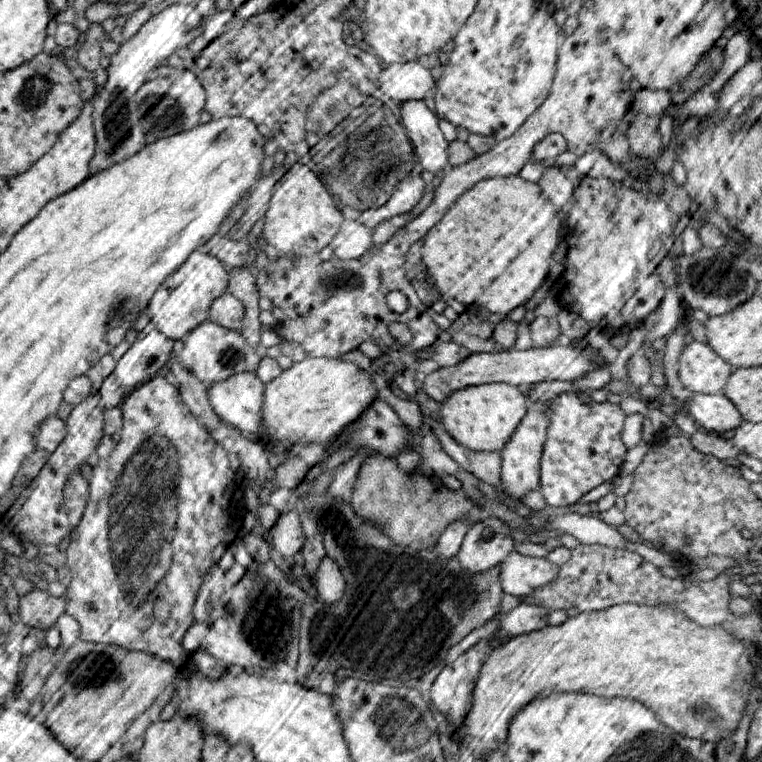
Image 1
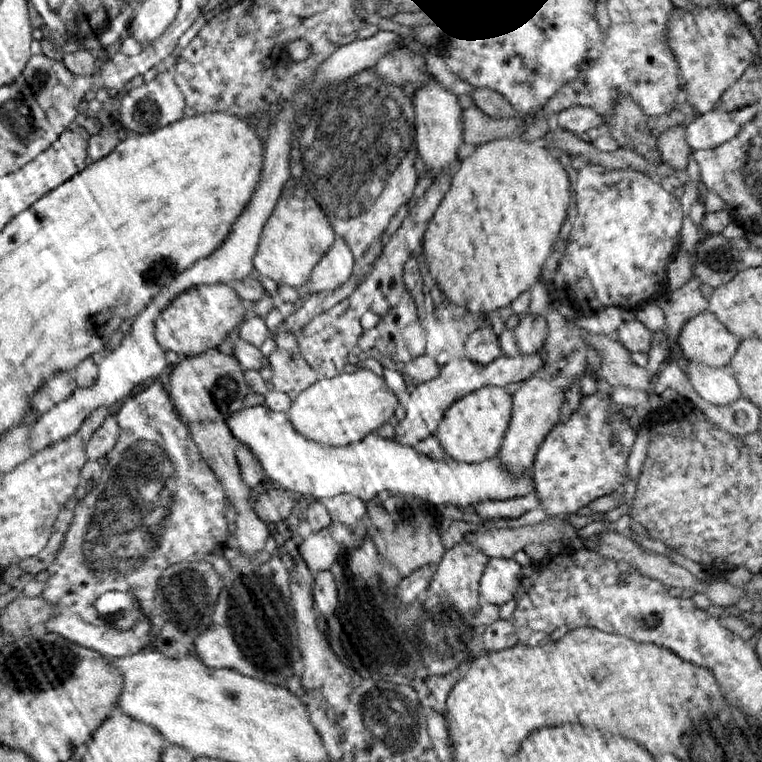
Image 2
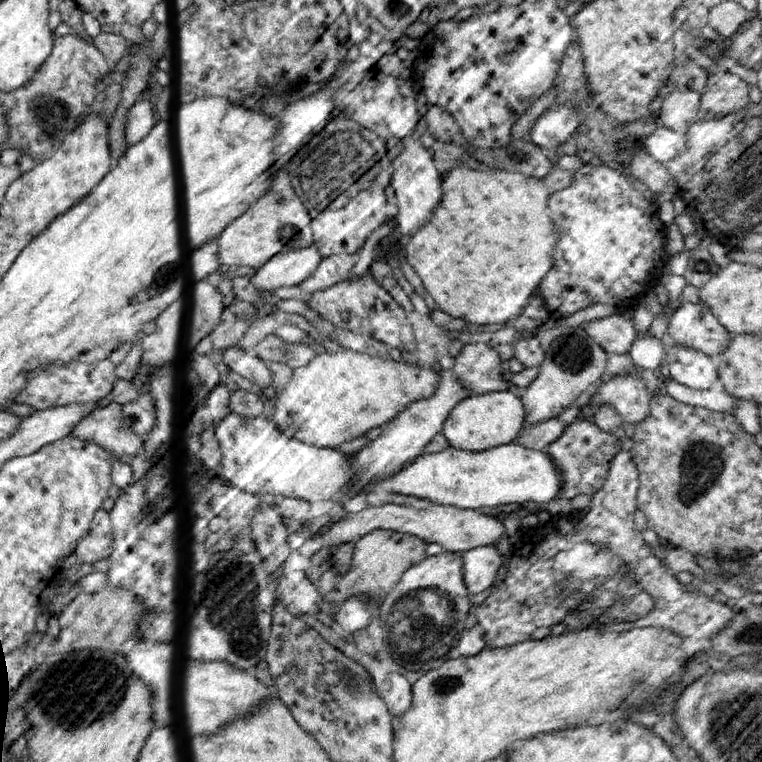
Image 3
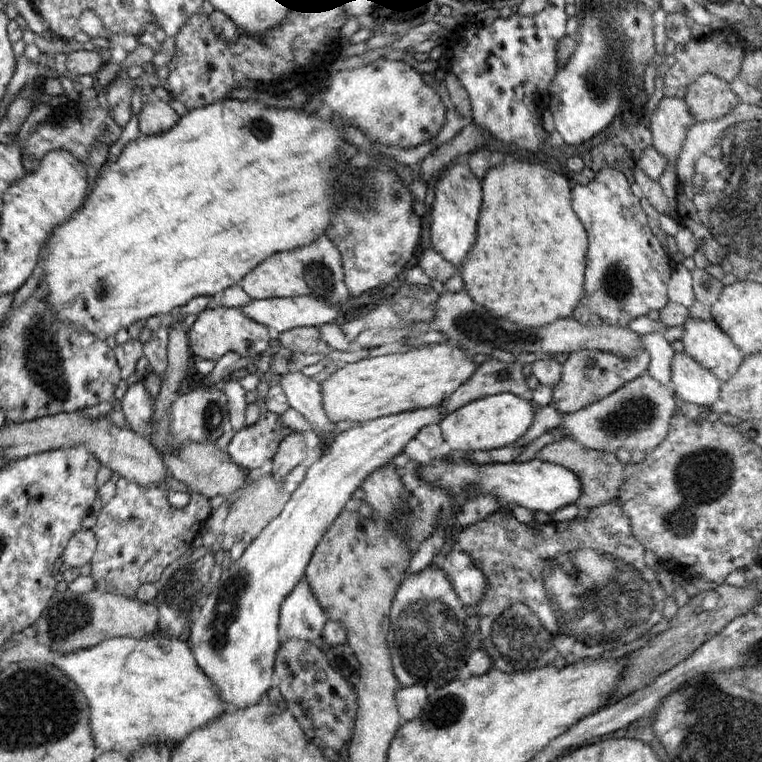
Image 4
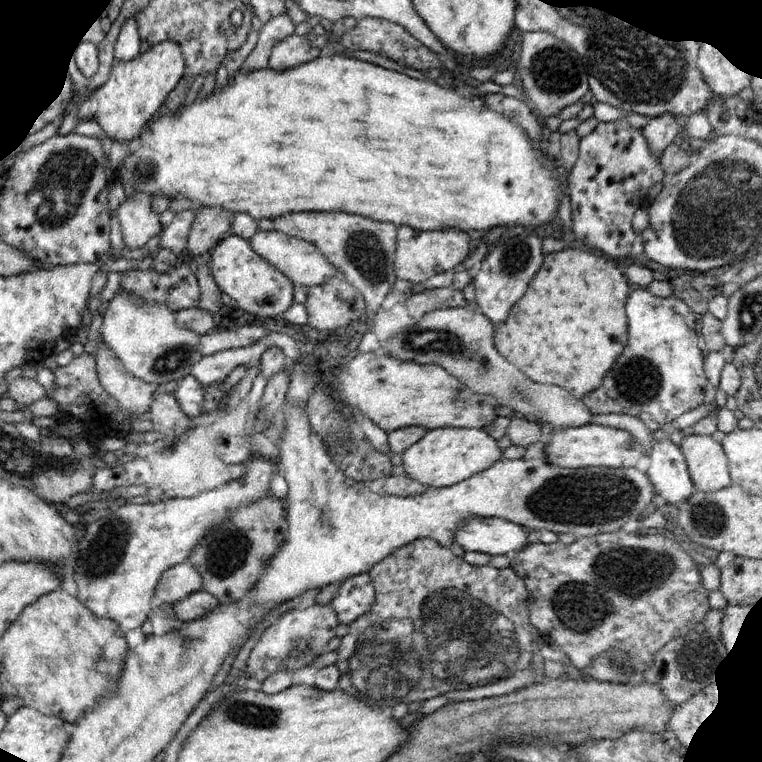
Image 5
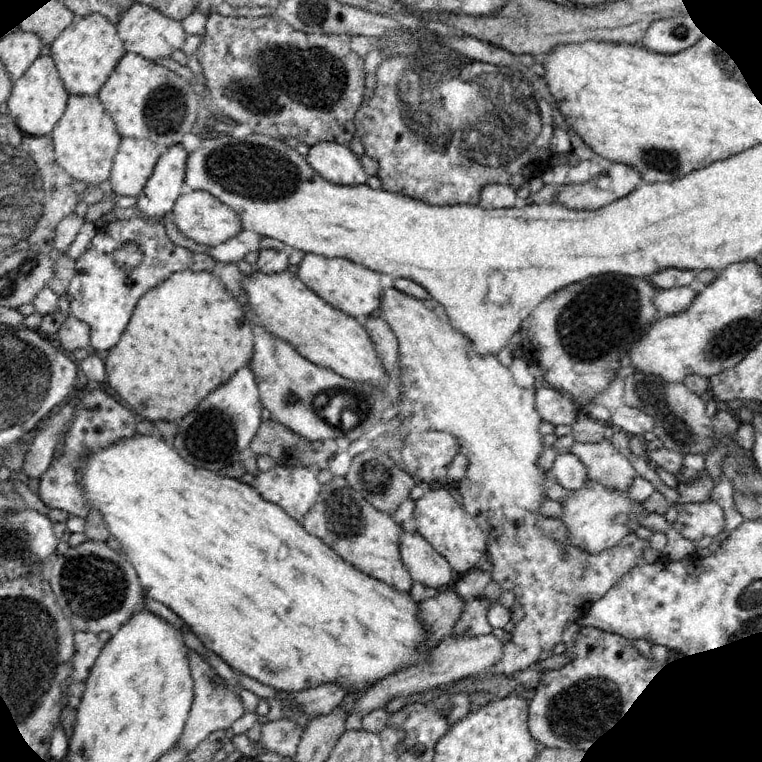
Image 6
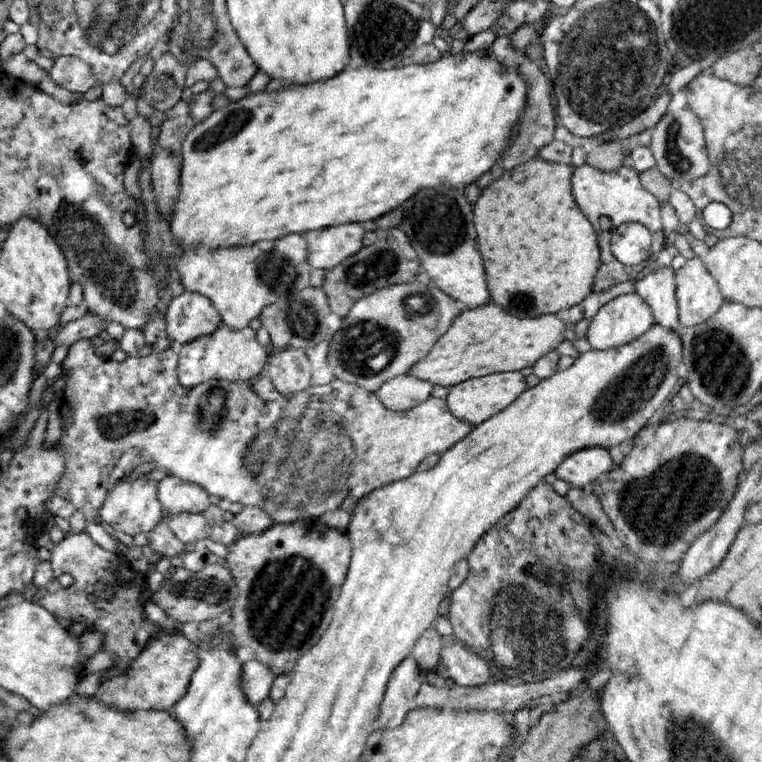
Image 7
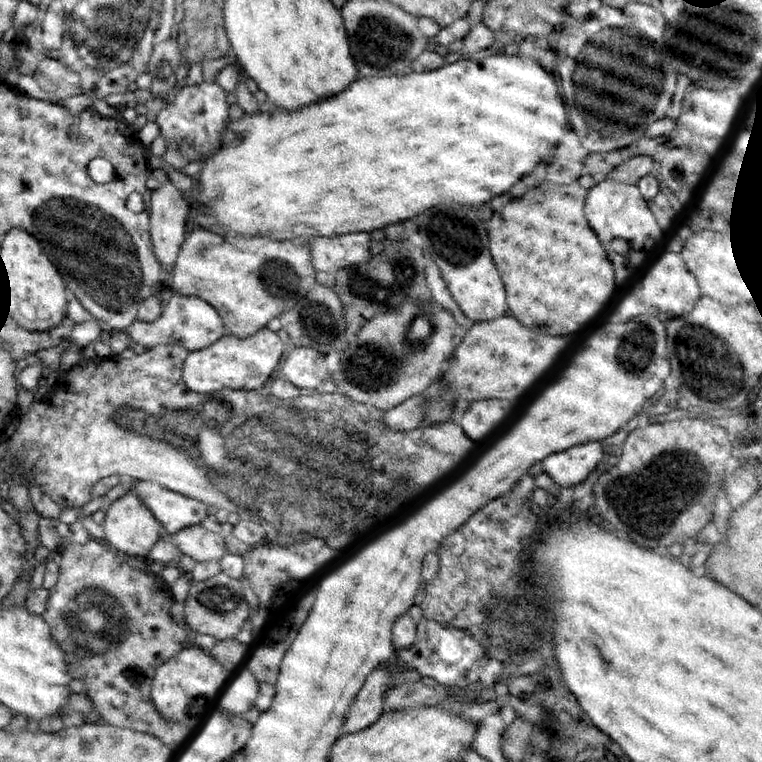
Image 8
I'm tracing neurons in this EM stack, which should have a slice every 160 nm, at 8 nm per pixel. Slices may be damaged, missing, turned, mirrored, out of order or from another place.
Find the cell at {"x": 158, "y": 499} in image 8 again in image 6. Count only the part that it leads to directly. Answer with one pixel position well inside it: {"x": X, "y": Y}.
{"x": 570, "y": 471}

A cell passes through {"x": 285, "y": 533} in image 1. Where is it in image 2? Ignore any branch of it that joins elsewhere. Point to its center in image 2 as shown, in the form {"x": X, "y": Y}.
{"x": 320, "y": 551}

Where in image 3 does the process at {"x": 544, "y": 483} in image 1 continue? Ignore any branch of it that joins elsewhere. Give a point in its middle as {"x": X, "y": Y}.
{"x": 583, "y": 454}

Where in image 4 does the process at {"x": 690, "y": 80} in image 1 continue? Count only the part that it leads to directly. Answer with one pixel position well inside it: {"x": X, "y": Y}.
{"x": 709, "y": 97}

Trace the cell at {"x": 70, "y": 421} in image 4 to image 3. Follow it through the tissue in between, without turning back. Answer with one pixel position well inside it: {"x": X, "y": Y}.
{"x": 106, "y": 428}

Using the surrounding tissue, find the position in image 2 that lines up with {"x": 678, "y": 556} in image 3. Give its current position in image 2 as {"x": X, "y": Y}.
{"x": 671, "y": 570}

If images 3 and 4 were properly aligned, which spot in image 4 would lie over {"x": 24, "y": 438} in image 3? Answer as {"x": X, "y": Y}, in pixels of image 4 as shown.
{"x": 30, "y": 445}

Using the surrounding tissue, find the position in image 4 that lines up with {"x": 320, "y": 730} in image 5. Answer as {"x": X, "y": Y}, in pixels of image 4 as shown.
{"x": 483, "y": 721}

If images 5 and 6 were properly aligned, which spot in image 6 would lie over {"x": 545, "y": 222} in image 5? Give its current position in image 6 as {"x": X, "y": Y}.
{"x": 159, "y": 460}

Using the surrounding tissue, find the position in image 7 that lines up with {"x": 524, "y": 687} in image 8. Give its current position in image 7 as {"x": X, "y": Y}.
{"x": 541, "y": 700}

